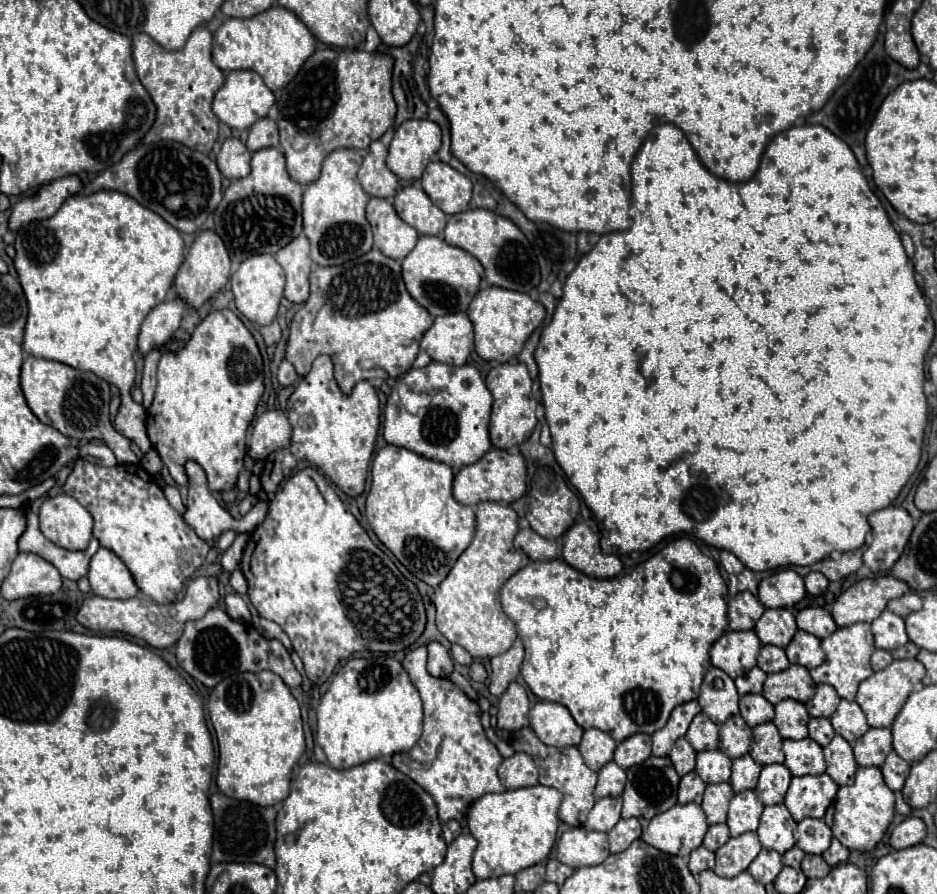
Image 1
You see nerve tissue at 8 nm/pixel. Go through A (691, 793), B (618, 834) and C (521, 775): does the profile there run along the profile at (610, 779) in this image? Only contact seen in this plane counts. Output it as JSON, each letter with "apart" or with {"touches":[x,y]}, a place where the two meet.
{"A":"apart","B":"apart","C":"apart"}

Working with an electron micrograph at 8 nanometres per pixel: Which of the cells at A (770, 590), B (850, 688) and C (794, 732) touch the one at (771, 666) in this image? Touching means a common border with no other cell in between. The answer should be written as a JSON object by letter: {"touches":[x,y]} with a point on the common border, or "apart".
{"A":"apart","B":"apart","C":"apart"}

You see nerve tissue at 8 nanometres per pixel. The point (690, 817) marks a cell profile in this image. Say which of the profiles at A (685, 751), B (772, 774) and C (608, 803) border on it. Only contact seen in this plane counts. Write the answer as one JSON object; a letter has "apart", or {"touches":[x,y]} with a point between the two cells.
{"A":"apart","B":"apart","C":"apart"}

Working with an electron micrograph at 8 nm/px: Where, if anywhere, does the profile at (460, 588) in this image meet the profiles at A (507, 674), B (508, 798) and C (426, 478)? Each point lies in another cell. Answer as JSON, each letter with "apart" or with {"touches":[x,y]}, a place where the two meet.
{"A":{"touches":[505,650]},"B":"apart","C":{"touches":[462,551]}}

